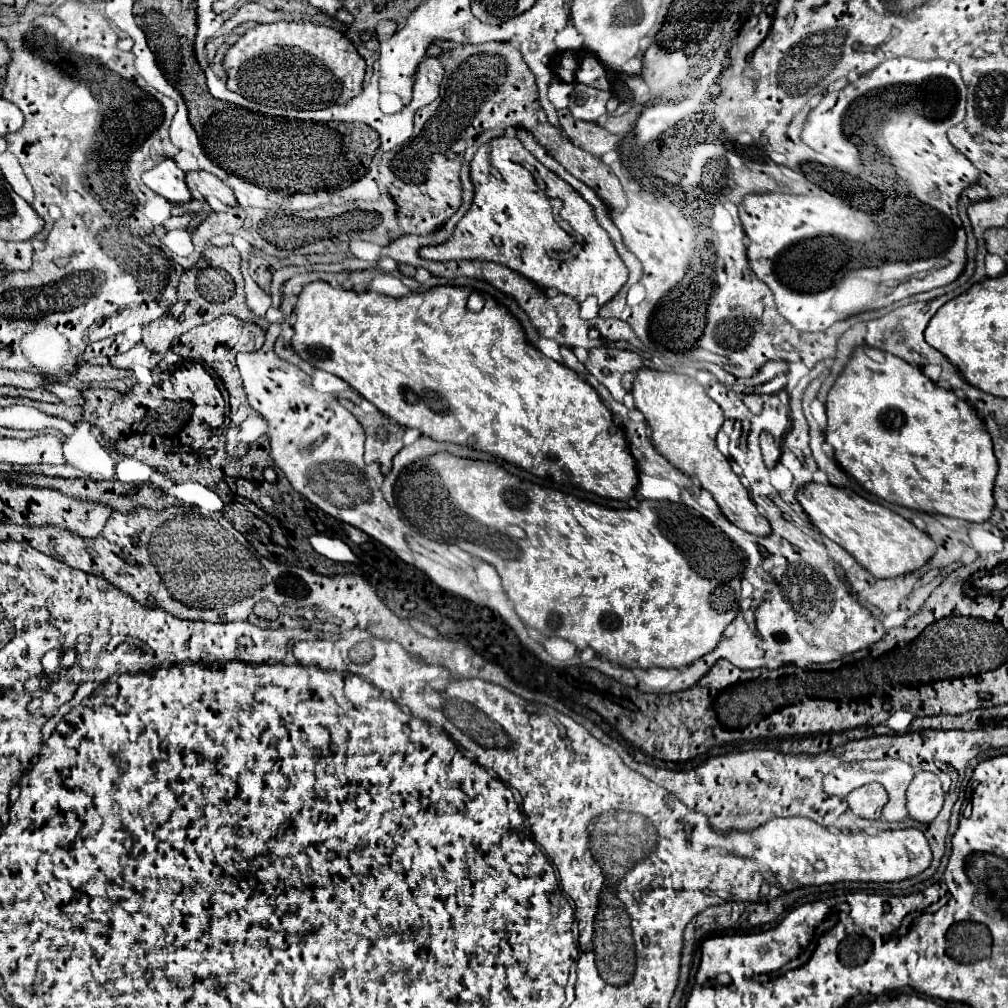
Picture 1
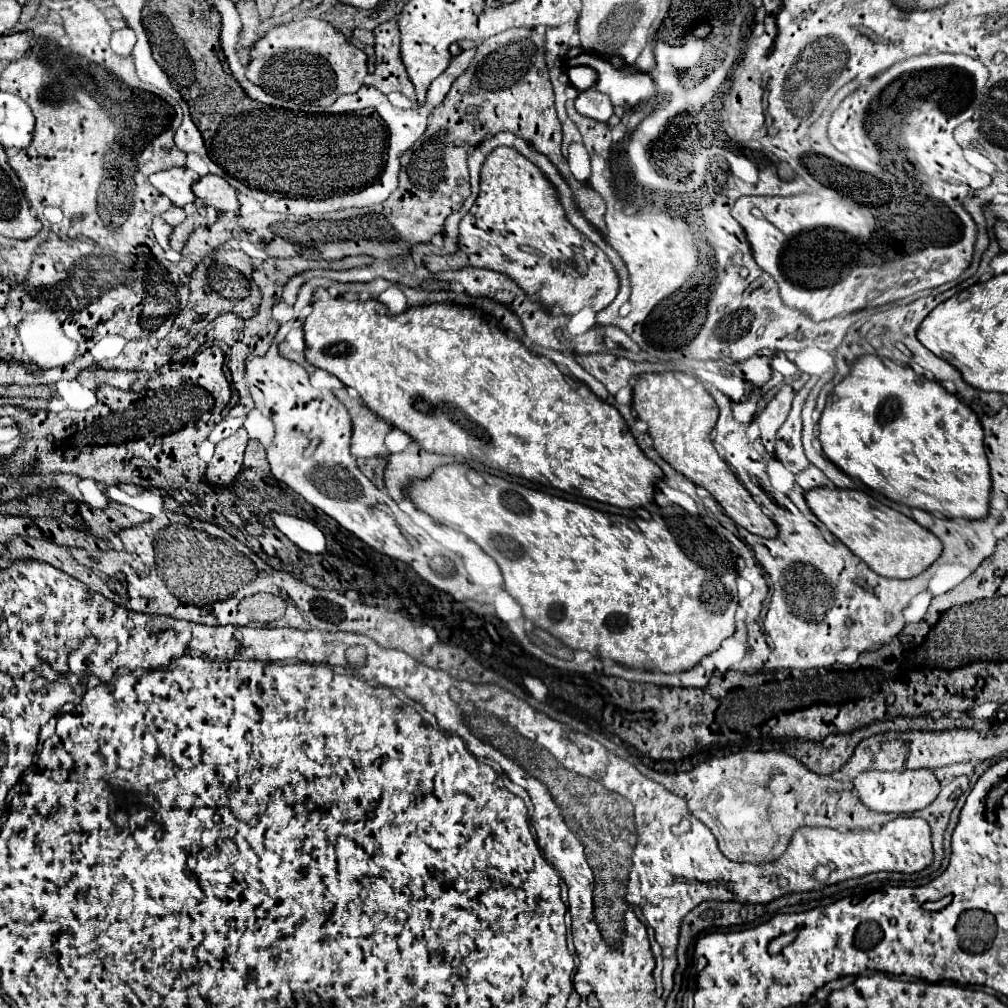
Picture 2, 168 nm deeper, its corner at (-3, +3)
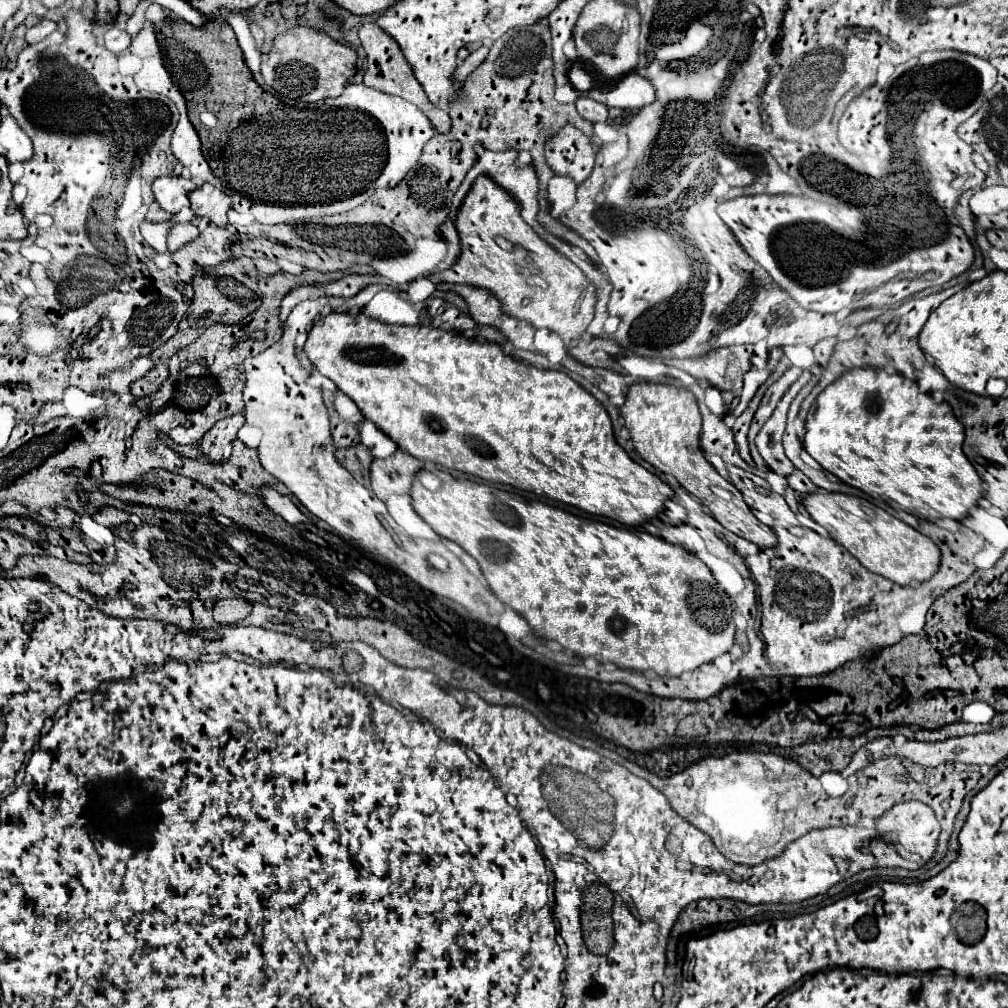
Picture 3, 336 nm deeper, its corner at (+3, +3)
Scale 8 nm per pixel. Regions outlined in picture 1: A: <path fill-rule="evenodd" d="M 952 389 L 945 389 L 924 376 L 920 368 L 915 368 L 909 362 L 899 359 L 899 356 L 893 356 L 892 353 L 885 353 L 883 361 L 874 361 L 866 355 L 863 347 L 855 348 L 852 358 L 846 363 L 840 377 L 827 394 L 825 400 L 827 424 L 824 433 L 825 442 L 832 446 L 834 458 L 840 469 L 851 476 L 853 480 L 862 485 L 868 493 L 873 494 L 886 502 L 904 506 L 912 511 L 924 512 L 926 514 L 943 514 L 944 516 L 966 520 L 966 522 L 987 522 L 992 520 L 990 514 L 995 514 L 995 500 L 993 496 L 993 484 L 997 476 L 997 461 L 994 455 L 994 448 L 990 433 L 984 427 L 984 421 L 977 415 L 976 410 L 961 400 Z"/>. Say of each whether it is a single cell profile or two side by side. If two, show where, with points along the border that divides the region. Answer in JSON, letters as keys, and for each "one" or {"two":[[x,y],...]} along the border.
{"A":"one"}

